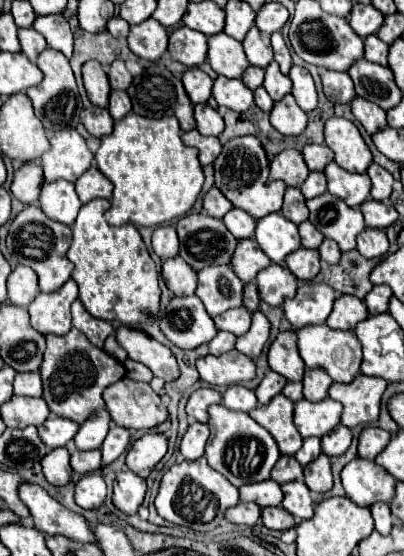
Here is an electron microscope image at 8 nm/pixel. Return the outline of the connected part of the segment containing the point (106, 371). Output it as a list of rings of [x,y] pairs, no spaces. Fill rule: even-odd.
[[[72,328],[64,336],[54,336],[54,334],[46,336],[46,352],[44,352],[44,362],[40,366],[40,376],[44,384],[42,398],[46,400],[50,412],[82,424],[94,412],[106,408],[102,392],[110,384],[124,378],[126,368],[106,350],[100,350],[94,344],[90,344],[90,340],[86,340],[82,332]]]

